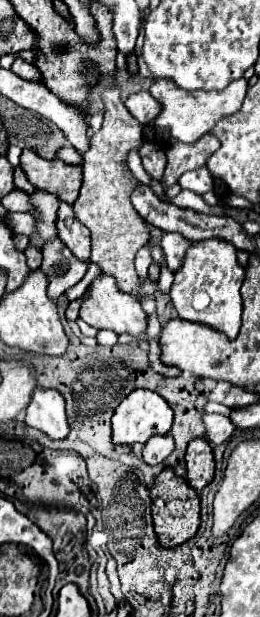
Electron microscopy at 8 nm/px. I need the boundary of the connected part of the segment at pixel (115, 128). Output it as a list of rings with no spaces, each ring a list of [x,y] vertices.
[[[117,87],[105,89],[103,101],[105,121],[103,127],[91,137],[89,149],[83,153],[83,187],[79,199],[73,203],[73,211],[75,217],[91,231],[91,263],[97,263],[103,273],[113,275],[123,293],[141,301],[143,297],[155,293],[155,283],[151,279],[141,281],[133,265],[135,253],[149,241],[149,229],[131,205],[131,193],[139,181],[129,171],[127,153],[143,145],[143,127],[125,109]]]

